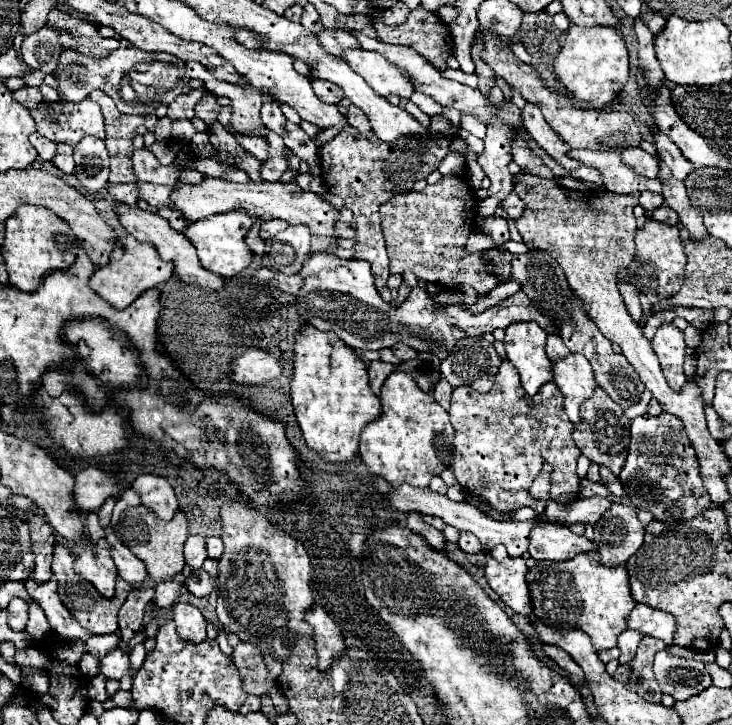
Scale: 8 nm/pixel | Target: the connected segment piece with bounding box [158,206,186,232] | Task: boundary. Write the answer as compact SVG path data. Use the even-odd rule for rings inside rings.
M164 206L164 208L160 208L160 210L158 210L158 214L160 214L162 218L166 218L166 220L170 222L170 226L172 226L172 228L176 228L178 232L184 232L184 230L186 230L186 218L182 216L182 212L180 212L180 210Z

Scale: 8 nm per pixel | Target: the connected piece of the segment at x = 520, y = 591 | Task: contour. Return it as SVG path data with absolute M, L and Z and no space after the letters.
M488 556L488 562L484 566L486 580L490 588L502 598L506 606L510 606L514 612L528 616L530 614L530 594L526 588L526 562L524 558L512 558L508 556L502 562L496 562L492 556Z

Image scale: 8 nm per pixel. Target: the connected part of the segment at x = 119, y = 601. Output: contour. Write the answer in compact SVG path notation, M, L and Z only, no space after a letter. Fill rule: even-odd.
M56 544L54 546L52 572L56 574L56 580L58 580L60 600L66 604L66 608L70 610L70 614L74 614L78 618L80 626L84 626L92 634L114 634L114 632L118 632L118 610L124 604L126 594L132 590L132 584L128 584L122 576L118 576L116 578L116 594L112 598L106 598L90 582L84 582L84 580L80 580L74 574L72 562L74 562L74 556L70 554L70 550L64 548L64 546L60 546L60 544Z

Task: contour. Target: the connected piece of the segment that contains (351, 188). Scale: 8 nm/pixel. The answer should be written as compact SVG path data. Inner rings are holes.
M346 126L334 140L326 142L320 148L320 170L324 184L328 190L336 196L340 196L346 202L346 208L354 212L356 220L356 244L354 244L354 256L358 260L366 260L372 266L372 276L374 276L374 286L378 286L378 292L386 288L388 282L388 252L384 246L384 236L380 230L380 214L378 208L386 200L390 200L396 194L410 192L412 186L418 180L424 180L432 170L440 166L444 160L450 140L438 134L432 134L434 140L430 144L422 144L420 148L410 148L410 146L400 146L400 142L386 144L378 140L376 136L364 138L356 128Z

